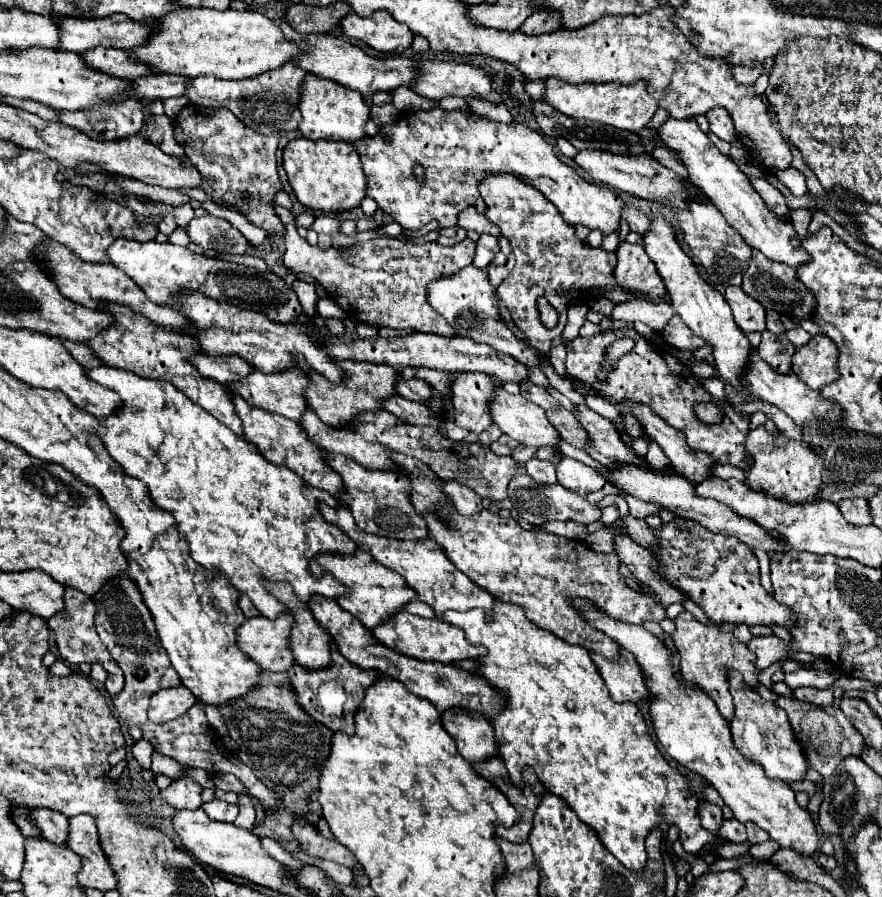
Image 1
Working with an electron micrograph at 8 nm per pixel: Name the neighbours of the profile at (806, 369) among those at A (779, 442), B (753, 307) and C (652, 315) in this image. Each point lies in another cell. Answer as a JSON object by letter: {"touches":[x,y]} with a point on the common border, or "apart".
{"A":"apart","B":"apart","C":"apart"}

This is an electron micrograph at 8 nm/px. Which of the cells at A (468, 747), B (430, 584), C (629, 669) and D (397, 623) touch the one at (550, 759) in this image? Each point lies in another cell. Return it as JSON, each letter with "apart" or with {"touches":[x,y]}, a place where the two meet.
{"A":{"touches":[494,739]},"B":{"touches":[474,608]},"C":{"touches":[605,683]},"D":{"touches":[466,636]}}

